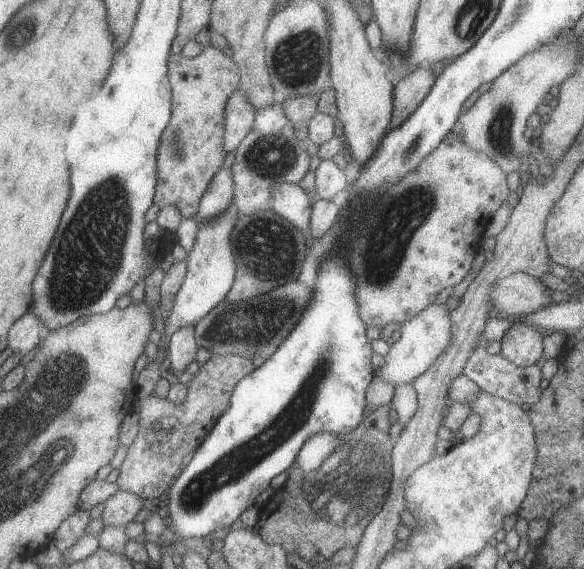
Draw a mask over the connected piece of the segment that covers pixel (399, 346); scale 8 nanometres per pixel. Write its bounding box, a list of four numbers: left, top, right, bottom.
[377,303,452,388]

